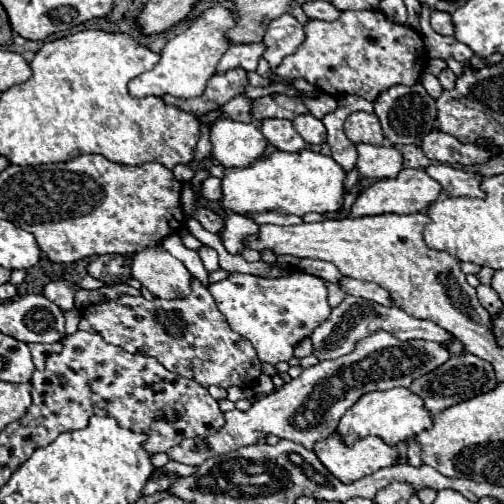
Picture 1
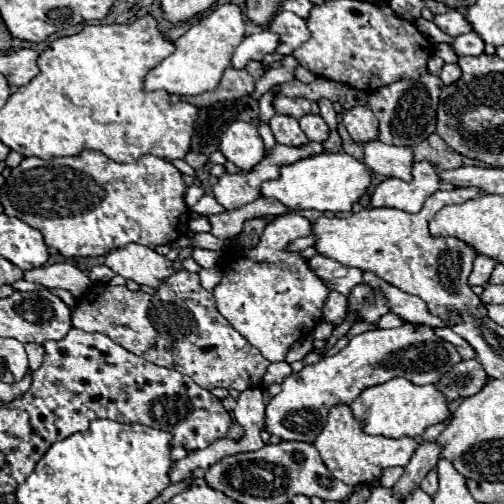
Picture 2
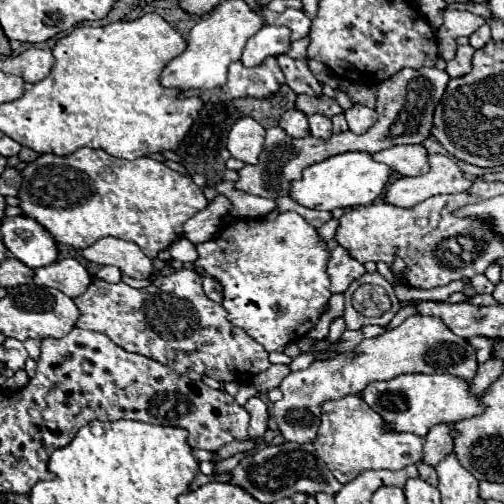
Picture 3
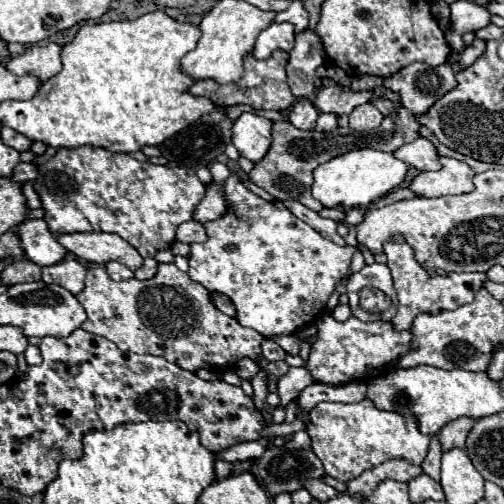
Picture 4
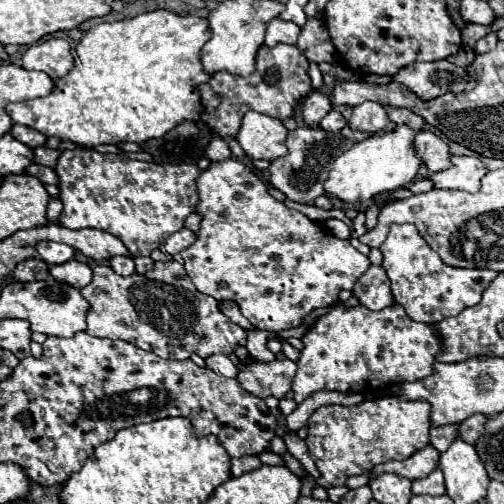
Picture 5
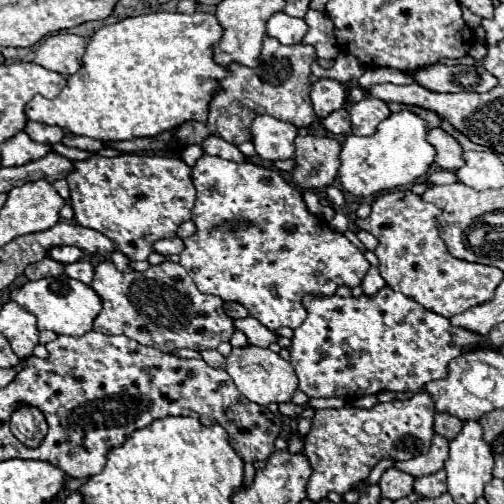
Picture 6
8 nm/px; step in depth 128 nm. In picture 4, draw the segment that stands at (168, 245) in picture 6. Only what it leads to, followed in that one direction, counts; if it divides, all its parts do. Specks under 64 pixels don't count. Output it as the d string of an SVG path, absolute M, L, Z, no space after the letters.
M188 220L184 224L180 224L178 232L176 232L176 240L178 242L186 242L186 244L194 244L194 242L204 242L208 236L206 236L206 230L204 230L204 224L198 222L198 220Z

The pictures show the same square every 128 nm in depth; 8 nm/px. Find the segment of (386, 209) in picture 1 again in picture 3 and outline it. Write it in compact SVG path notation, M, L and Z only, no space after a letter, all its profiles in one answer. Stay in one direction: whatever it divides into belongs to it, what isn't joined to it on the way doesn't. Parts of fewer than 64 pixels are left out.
M430 156L428 164L430 170L426 174L416 178L398 178L396 182L388 184L384 192L384 202L400 208L414 208L430 196L456 194L472 186L470 178L464 176L464 172L456 166L452 158Z

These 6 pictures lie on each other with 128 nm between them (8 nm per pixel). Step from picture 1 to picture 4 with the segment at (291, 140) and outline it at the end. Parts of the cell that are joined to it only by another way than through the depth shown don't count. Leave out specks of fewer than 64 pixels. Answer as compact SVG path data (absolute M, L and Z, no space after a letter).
M298 100L288 112L288 122L298 130L314 130L318 112L310 100Z

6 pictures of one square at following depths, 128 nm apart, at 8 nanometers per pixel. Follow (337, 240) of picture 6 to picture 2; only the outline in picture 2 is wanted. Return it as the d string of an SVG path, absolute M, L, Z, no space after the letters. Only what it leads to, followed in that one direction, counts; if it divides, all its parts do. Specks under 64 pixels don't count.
M286 214L272 220L260 244L252 250L232 252L224 262L224 278L212 290L218 312L254 346L268 362L282 362L290 346L306 338L322 318L328 286L308 268L298 252L286 252L286 244L308 236L310 220L300 214Z

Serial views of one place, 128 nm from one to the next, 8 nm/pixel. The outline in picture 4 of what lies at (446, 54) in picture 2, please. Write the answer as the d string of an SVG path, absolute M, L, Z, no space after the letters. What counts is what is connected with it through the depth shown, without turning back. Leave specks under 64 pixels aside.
M454 2L450 6L452 16L450 16L450 24L452 24L452 32L445 35L448 40L448 46L451 52L461 52L465 48L462 37L466 32L476 32L484 26L490 24L490 14L484 6L472 4L472 2Z

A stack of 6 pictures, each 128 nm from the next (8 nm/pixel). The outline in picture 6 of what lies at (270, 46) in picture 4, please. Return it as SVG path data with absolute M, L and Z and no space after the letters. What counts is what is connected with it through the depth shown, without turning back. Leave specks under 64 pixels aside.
M284 12L274 14L268 20L268 36L276 38L282 44L298 44L304 38L304 32L308 30L308 26L304 24L302 18L292 18Z

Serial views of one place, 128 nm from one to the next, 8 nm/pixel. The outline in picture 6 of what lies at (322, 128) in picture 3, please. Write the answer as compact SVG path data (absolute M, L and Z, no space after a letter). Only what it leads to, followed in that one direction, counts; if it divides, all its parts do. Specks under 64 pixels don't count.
M340 108L340 110L332 112L330 116L326 116L326 118L322 120L322 126L324 126L328 132L332 132L332 134L350 134L350 128L352 128L350 116L348 116L348 112L346 112L344 108Z

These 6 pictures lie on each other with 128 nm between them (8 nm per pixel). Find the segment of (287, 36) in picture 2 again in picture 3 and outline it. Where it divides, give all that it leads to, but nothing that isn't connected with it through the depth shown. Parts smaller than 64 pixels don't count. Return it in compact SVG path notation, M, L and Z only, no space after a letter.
M288 8L276 18L276 26L288 26L292 30L290 40L300 40L310 32L310 18L296 8Z

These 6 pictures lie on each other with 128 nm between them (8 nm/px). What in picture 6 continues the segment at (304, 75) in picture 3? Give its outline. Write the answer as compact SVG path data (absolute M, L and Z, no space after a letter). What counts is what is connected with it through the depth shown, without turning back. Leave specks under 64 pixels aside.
M310 10L304 16L304 22L308 24L308 32L302 38L302 42L312 44L318 58L336 58L338 44L334 40L334 28L328 14Z

